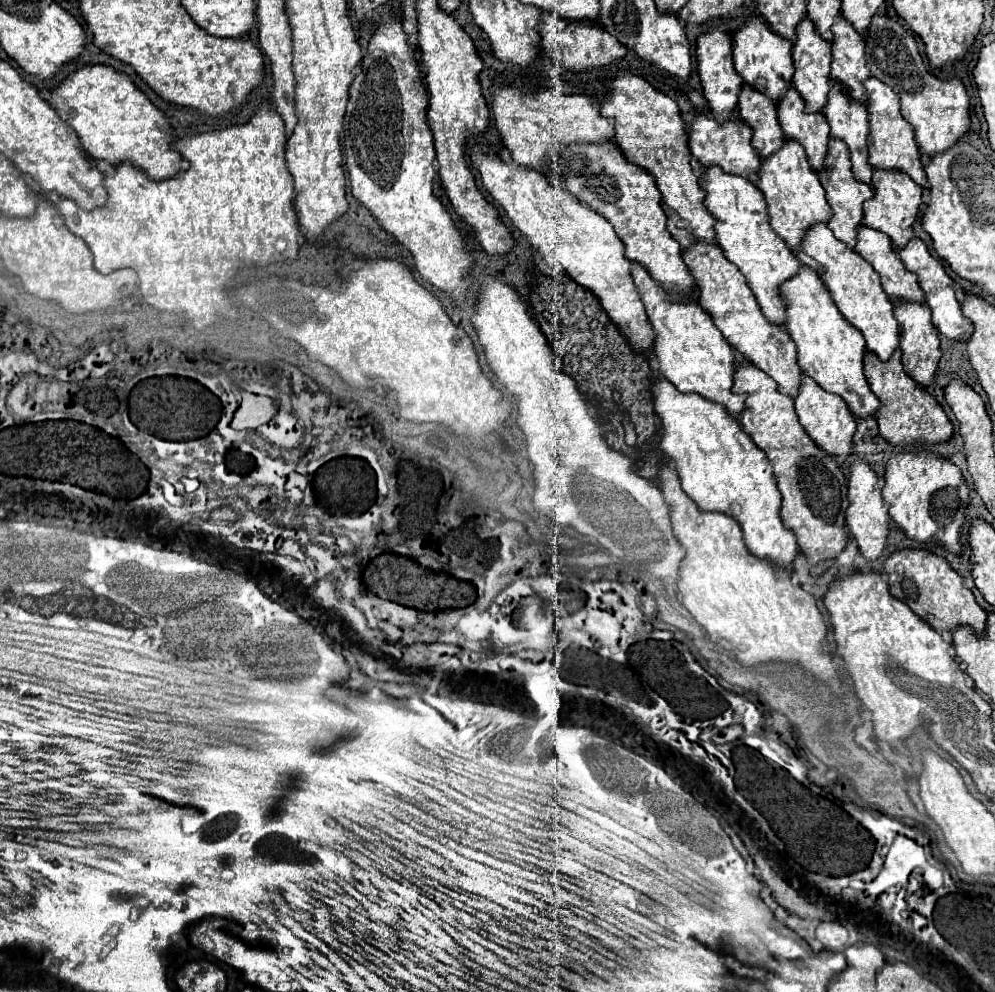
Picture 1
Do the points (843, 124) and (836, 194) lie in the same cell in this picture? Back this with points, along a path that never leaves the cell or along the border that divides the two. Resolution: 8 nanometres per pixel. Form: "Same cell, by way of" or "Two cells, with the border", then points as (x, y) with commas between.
Two cells, with the border (830, 137), (842, 140), (847, 145), (854, 177), (859, 182), (872, 187)

